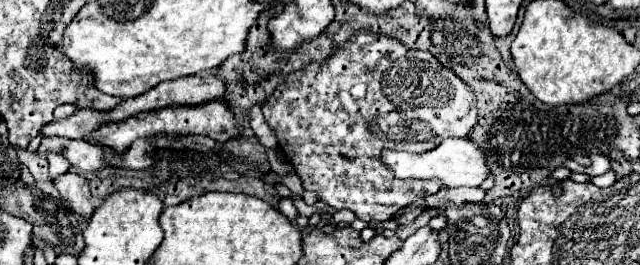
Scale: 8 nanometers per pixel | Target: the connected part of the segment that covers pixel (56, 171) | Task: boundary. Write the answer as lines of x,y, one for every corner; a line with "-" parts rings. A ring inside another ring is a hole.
56,153
48,155
48,163
50,163
50,179
52,181
56,179
56,175
60,175
60,173
70,169
70,163
62,155
56,155

